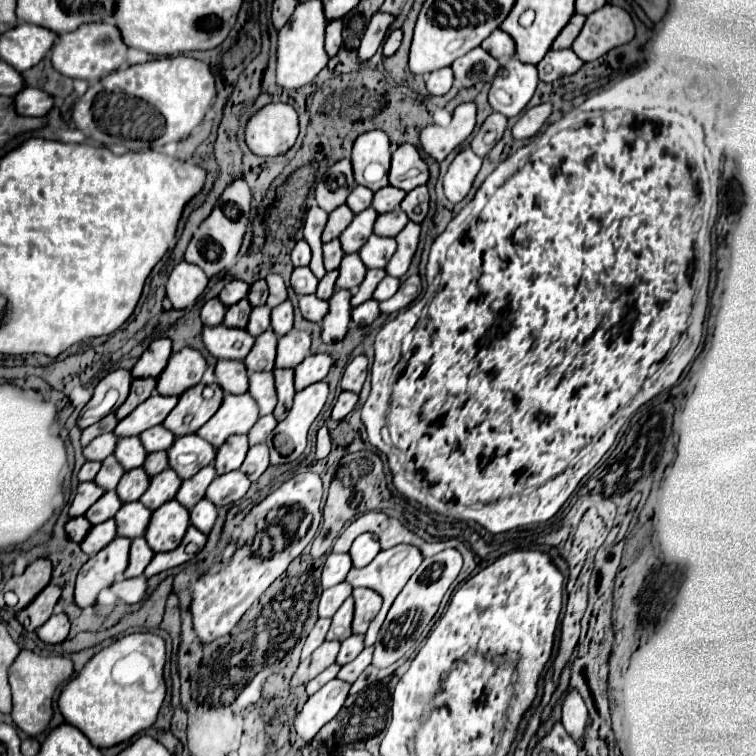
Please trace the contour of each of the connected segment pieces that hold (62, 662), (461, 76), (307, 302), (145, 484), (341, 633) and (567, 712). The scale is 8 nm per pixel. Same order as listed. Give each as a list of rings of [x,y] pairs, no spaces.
[[[21,650],[9,670],[9,684],[13,690],[13,720],[27,736],[39,736],[53,718],[53,694],[73,674],[73,660],[63,656],[37,656],[29,650]]]
[[[475,48],[469,54],[457,58],[451,68],[455,72],[455,80],[461,86],[471,88],[479,82],[491,82],[493,76],[499,72],[501,62],[483,48]]]
[[[315,294],[299,296],[299,308],[301,308],[301,314],[309,322],[319,322],[321,324],[325,312],[329,312],[329,302],[327,300],[319,300]]]
[[[133,468],[129,472],[125,472],[125,476],[121,478],[119,486],[117,486],[117,494],[123,502],[137,502],[145,490],[149,488],[149,476],[145,474],[143,468]]]
[[[347,598],[343,602],[343,606],[335,612],[333,616],[333,624],[327,632],[327,640],[339,640],[343,642],[345,638],[349,638],[353,632],[351,632],[351,622],[353,622],[353,598]]]
[[[571,690],[563,700],[563,726],[565,730],[569,730],[569,736],[573,736],[577,744],[585,742],[587,720],[589,720],[589,714],[583,698],[579,696],[577,690]]]

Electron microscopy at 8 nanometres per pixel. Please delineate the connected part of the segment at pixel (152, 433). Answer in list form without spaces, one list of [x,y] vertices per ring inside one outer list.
[[[155,426],[139,434],[143,446],[147,452],[159,452],[159,450],[169,450],[173,446],[173,440],[177,438],[173,432],[169,432],[165,426]]]

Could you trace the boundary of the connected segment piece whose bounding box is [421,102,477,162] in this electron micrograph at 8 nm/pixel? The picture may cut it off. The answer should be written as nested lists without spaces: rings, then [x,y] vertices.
[[[465,102],[459,104],[453,112],[453,120],[449,126],[427,126],[421,132],[421,144],[429,156],[437,162],[443,162],[445,156],[457,148],[475,128],[477,122],[477,104]]]

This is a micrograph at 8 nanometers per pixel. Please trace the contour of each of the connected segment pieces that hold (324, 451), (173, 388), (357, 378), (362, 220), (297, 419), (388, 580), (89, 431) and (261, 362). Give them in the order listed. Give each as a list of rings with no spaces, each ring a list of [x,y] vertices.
[[[323,426],[319,432],[317,432],[317,460],[323,460],[327,458],[331,452],[331,436],[329,436],[329,430]]]
[[[183,348],[173,354],[163,374],[157,378],[157,392],[163,396],[181,396],[181,392],[197,386],[207,370],[207,360],[199,350]]]
[[[357,356],[345,368],[345,374],[341,378],[341,388],[359,394],[367,376],[369,376],[369,360],[365,356]]]
[[[367,208],[359,214],[355,214],[353,222],[349,224],[349,228],[341,234],[341,246],[343,250],[349,252],[359,252],[365,244],[365,240],[373,234],[373,224],[377,220],[377,212],[373,208]]]
[[[325,380],[311,384],[303,392],[297,392],[293,408],[289,410],[289,416],[283,422],[279,422],[275,428],[277,434],[287,434],[295,444],[293,454],[285,456],[285,462],[293,462],[303,454],[303,450],[307,446],[309,428],[321,414],[323,406],[327,402],[327,396],[329,396],[329,384]]]
[[[397,544],[389,550],[381,550],[371,564],[367,564],[365,568],[353,568],[349,574],[347,574],[347,582],[357,588],[357,586],[367,586],[375,592],[379,592],[383,596],[383,606],[381,606],[381,612],[377,614],[377,618],[371,622],[371,624],[383,624],[393,600],[397,598],[397,594],[401,592],[401,588],[407,584],[407,580],[413,576],[413,572],[421,566],[423,562],[423,554],[417,546],[411,546],[411,544]]]
[[[111,412],[111,414],[107,414],[103,420],[99,420],[97,424],[93,424],[93,426],[89,426],[89,428],[85,428],[83,430],[83,436],[81,436],[81,444],[85,446],[85,444],[89,444],[93,438],[97,438],[97,436],[101,436],[101,434],[105,434],[105,432],[113,432],[115,430],[115,426],[117,426],[117,418],[115,418],[115,414]]]
[[[267,330],[261,336],[257,336],[255,346],[245,358],[245,366],[249,372],[261,372],[261,370],[273,370],[275,368],[275,354],[277,354],[277,334]]]

